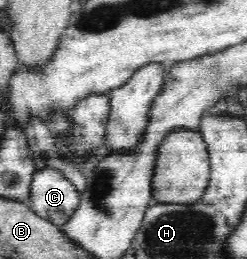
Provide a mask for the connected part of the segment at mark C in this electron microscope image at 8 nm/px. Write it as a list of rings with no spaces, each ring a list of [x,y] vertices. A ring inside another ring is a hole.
[[[55,168],[36,170],[30,185],[30,208],[43,219],[63,225],[81,203],[73,183]]]

